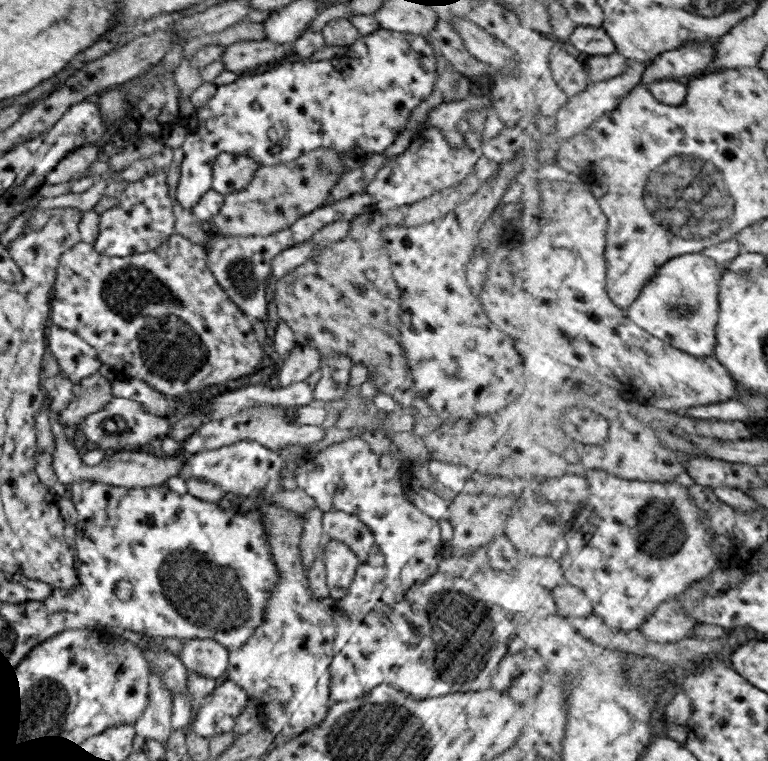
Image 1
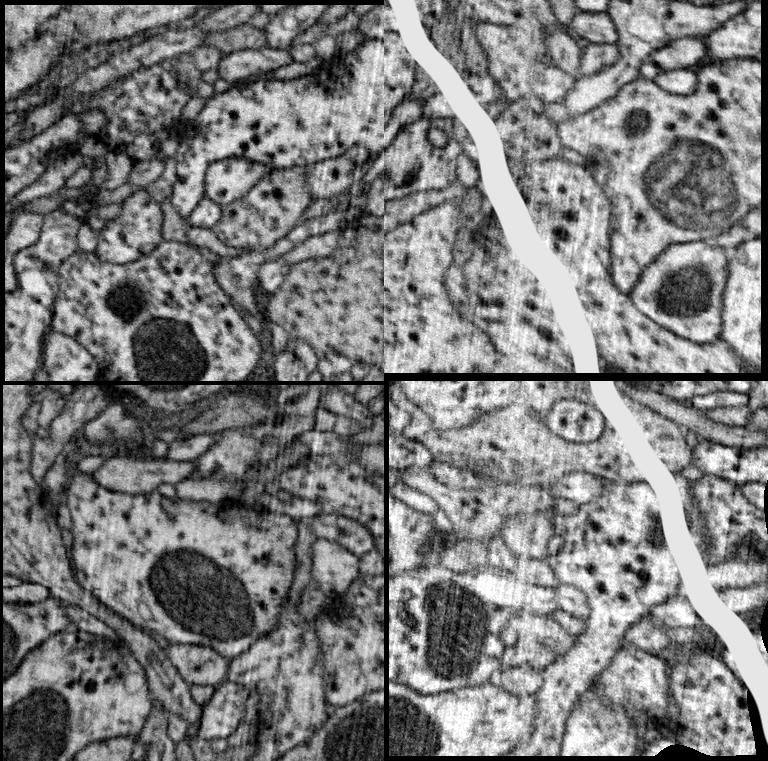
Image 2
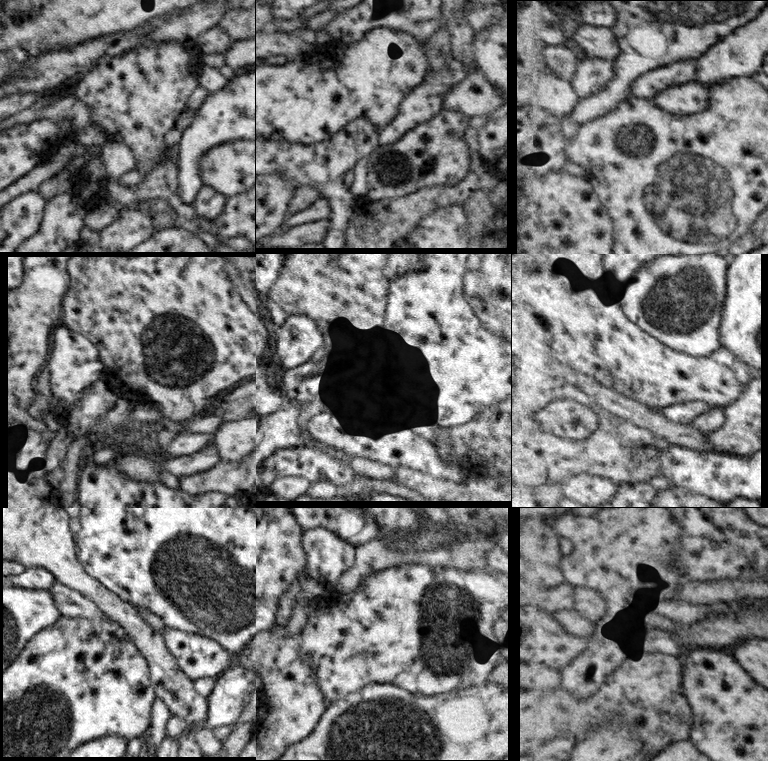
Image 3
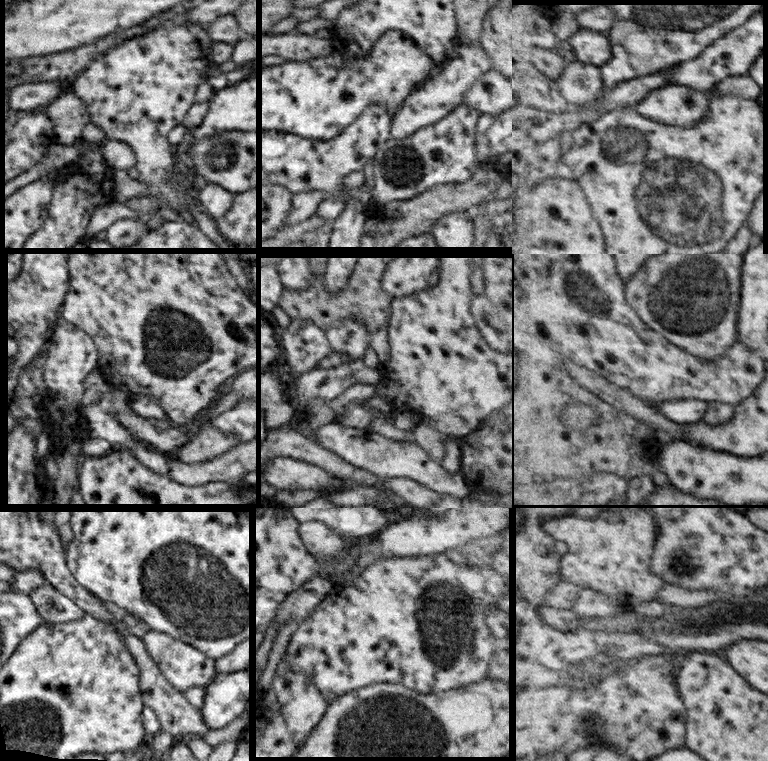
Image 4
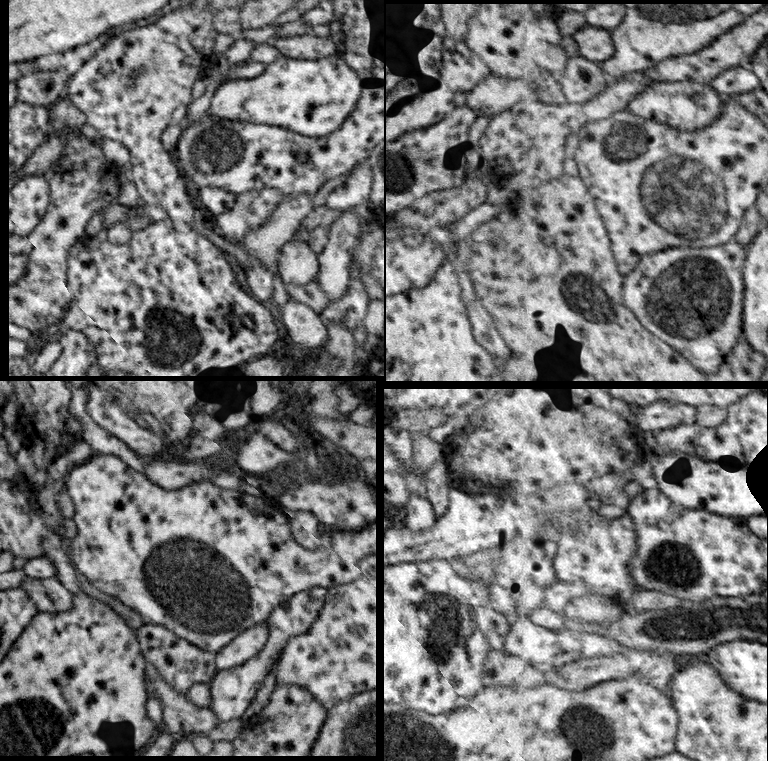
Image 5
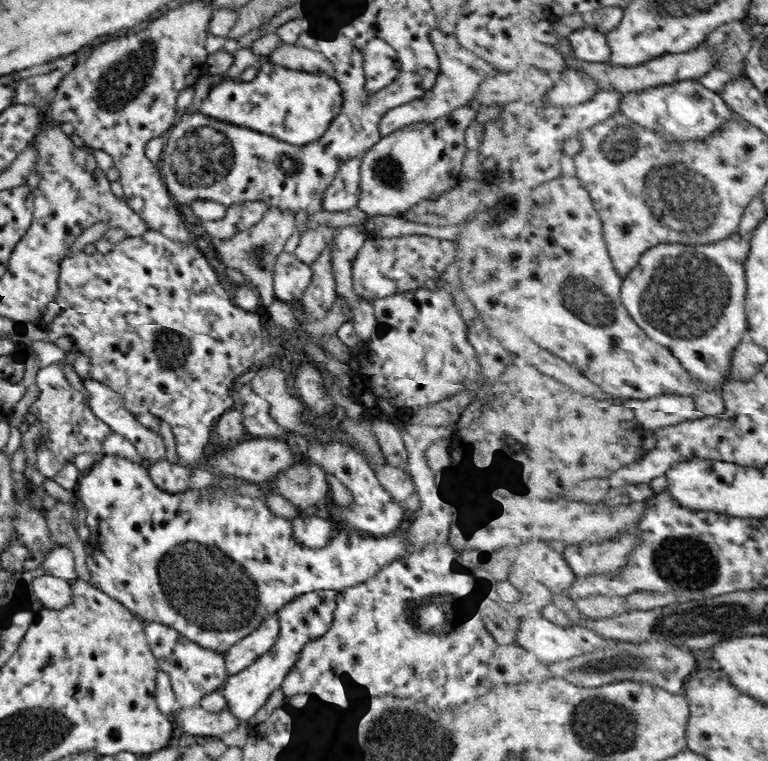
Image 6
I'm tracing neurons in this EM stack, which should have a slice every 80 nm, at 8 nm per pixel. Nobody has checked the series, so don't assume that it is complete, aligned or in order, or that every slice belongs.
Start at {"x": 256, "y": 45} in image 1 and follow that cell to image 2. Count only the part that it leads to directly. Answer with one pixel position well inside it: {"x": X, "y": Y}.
{"x": 235, "y": 65}

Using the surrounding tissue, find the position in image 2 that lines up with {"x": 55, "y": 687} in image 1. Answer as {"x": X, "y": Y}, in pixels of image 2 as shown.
{"x": 56, "y": 692}

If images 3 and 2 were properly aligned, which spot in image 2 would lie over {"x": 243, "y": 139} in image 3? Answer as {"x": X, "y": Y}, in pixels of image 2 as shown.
{"x": 239, "y": 151}

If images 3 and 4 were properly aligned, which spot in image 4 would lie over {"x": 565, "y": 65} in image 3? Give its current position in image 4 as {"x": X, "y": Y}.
{"x": 555, "y": 68}

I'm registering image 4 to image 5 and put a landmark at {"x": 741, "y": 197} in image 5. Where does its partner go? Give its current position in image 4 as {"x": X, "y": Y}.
{"x": 737, "y": 202}

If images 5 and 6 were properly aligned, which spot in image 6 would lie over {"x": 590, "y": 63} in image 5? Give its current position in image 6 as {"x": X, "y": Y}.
{"x": 586, "y": 63}

